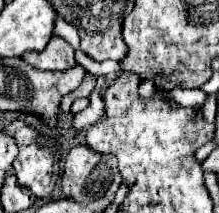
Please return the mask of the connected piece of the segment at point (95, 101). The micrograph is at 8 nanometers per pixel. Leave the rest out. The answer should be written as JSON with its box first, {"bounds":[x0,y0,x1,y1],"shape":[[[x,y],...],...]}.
{"bounds":[72,77,106,131],"shape":[[[98,77],[96,89],[94,89],[92,95],[90,95],[90,107],[84,109],[84,111],[80,111],[80,113],[74,115],[74,119],[72,119],[72,125],[74,125],[76,131],[86,131],[90,125],[96,125],[96,123],[100,121],[100,117],[102,117],[102,107],[104,107],[100,93],[102,93],[104,87],[106,87],[106,79],[104,79],[104,77]]]}

